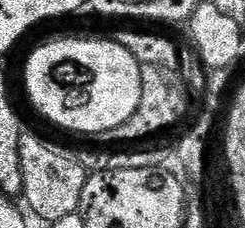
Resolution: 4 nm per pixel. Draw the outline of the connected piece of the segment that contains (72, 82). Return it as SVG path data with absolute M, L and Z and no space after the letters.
M114 38L111 39L55 39L52 43L43 43L27 59L27 64L23 67L23 83L27 86L27 95L31 98L31 103L48 119L51 123L56 123L59 127L64 127L67 131L80 131L83 135L102 136L104 131L117 129L117 125L125 125L129 117L137 110L137 105L141 105L141 64Z

